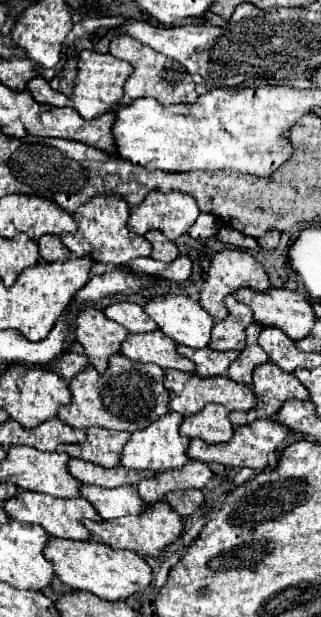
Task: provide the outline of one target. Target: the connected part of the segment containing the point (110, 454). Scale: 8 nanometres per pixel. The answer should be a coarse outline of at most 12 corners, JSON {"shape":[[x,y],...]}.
{"shape":[[90,427],[78,445],[56,451],[112,468],[120,463],[128,431]]}

